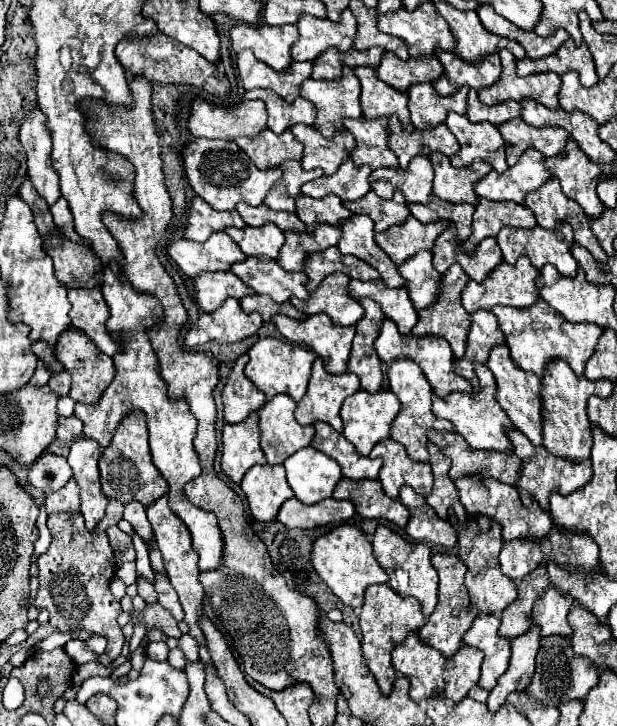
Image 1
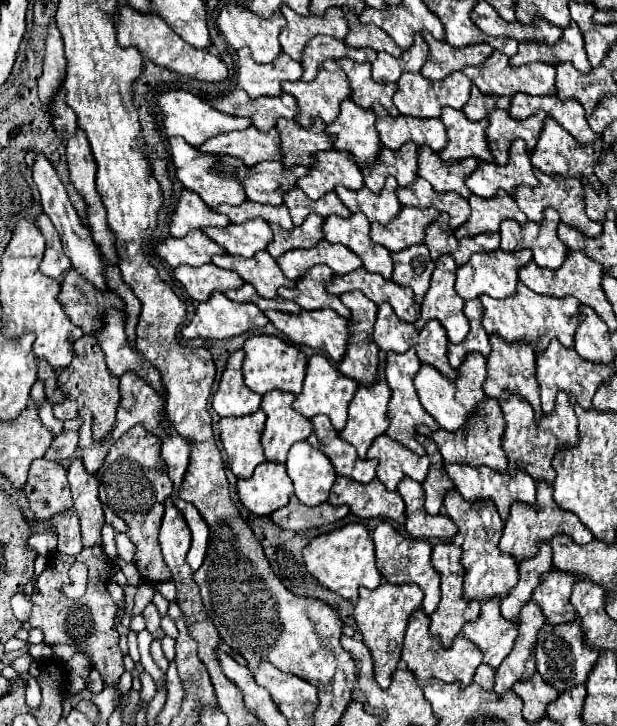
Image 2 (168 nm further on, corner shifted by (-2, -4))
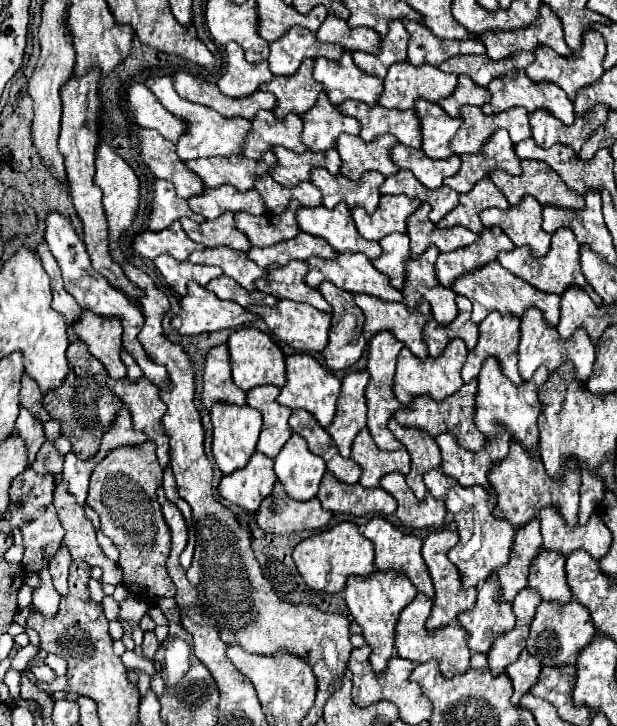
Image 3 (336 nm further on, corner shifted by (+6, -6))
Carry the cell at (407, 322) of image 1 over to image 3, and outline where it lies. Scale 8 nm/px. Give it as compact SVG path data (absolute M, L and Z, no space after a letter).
M338 253L336 259L320 259L320 257L312 257L308 259L308 275L306 275L306 283L310 287L318 287L322 281L332 281L336 287L350 291L350 293L368 293L374 297L380 297L384 301L404 301L402 293L396 291L390 283L388 277L380 271L376 271L370 263L368 257L360 255L360 253Z

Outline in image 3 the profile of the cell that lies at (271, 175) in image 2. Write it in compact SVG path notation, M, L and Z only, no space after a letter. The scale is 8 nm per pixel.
M266 151L266 155L258 161L244 155L232 155L232 159L192 159L184 165L196 173L206 187L220 187L224 183L230 183L238 191L248 191L254 187L258 175L270 171L274 165L274 155Z

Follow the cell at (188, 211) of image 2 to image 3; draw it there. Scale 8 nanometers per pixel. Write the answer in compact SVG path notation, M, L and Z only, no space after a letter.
M156 179L154 183L154 199L152 199L152 213L148 221L150 231L162 231L164 227L170 227L180 217L190 217L192 221L202 223L204 217L198 213L192 213L186 199L180 199L174 191L174 185L170 181Z

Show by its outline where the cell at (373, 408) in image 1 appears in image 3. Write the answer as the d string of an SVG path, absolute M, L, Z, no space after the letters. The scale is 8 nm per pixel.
M352 371L342 379L336 419L326 427L342 457L350 457L350 447L360 429L366 427L366 399L364 389L370 375L368 371Z

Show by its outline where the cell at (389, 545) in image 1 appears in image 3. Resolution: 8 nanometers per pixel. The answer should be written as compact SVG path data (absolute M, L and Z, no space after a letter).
M372 517L366 525L366 531L364 531L364 537L370 539L376 547L376 569L378 571L388 571L388 569L396 569L400 573L406 573L410 577L410 581L416 585L418 591L422 591L428 599L434 597L434 585L432 585L432 577L430 577L430 571L422 559L422 537L416 537L412 533L406 533L402 531L398 525L392 525L390 521L382 519L382 517Z

